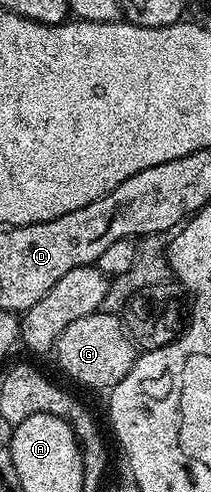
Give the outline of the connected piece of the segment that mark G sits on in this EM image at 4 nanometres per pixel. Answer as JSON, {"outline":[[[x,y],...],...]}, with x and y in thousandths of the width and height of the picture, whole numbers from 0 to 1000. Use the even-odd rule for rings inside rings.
{"outline":[[[474,630],[445,640],[374,644],[374,652],[336,652],[336,661],[318,661],[270,689],[261,707],[275,742],[355,776],[403,787],[493,791],[531,791],[550,778],[583,774],[583,766],[602,766],[602,758],[621,758],[654,720],[654,707],[616,689],[588,654],[555,640],[512,640]]]}

